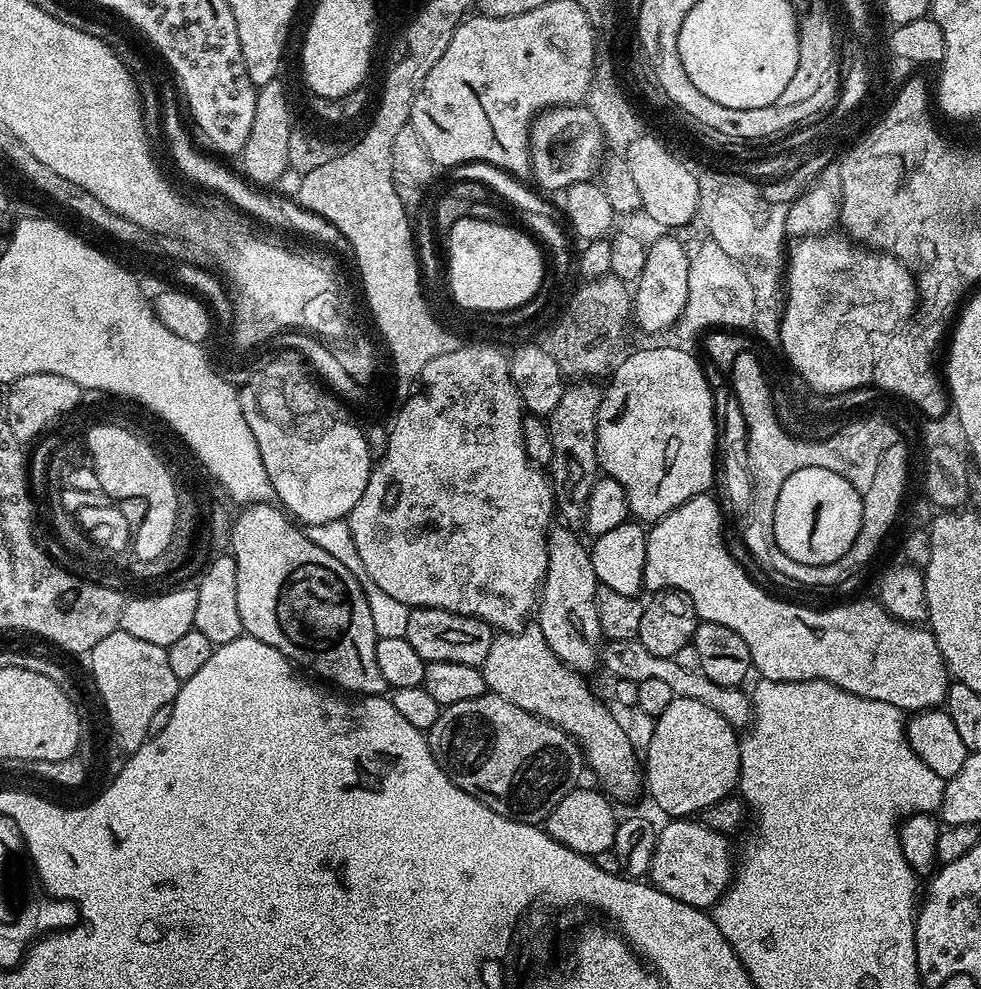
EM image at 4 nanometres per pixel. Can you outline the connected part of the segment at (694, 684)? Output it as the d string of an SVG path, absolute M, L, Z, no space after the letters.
M640 639L634 640L610 640L602 648L602 664L608 667L615 679L630 678L630 682L641 684L646 678L658 678L661 682L670 685L673 697L694 698L702 702L702 706L710 706L710 710L718 710L737 730L744 730L752 723L752 698L743 687L727 688L718 686L718 682L710 682L702 671L686 670L678 666L678 662L671 656L659 656L650 654L646 646L642 646Z

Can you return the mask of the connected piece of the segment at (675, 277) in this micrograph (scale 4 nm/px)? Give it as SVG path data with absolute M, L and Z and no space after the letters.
M672 234L649 243L646 263L633 291L633 319L648 332L671 329L685 308L688 296L688 274L691 255Z

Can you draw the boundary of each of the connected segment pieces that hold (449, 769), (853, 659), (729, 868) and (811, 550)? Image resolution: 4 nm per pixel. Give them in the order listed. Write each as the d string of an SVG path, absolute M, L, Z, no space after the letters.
M489 691L478 698L470 698L470 702L447 705L426 735L438 766L462 791L519 824L543 825L550 810L554 810L570 790L577 788L581 783L580 775L586 772L584 753L567 732Z
M712 494L695 496L690 498L682 506L675 508L670 514L666 514L661 520L655 521L647 533L648 545L646 546L646 566L644 567L644 588L649 593L655 594L665 590L675 590L685 592L694 602L694 610L697 617L703 622L714 622L718 626L730 626L742 642L746 642L746 647L750 650L752 667L765 680L777 680L778 682L798 682L799 680L828 680L834 686L846 690L850 694L861 698L870 698L878 702L890 702L895 708L899 708L905 714L915 714L927 712L941 707L948 699L948 685L950 683L950 673L942 654L938 650L938 642L932 637L931 631L927 627L914 624L903 624L900 620L895 620L887 610L880 604L879 599L856 600L853 604L840 604L837 608L824 608L819 612L816 608L803 608L800 604L791 604L788 600L779 600L776 596L771 596L768 592L763 592L761 585L749 578L747 573L740 568L738 562L733 558L729 545L724 545L724 536L720 533L720 508L716 505L716 500Z
M672 818L665 828L659 829L656 838L654 862L650 862L647 879L662 894L678 898L695 908L711 909L732 883L734 852L728 845L729 837L716 832L696 818Z
M810 466L790 474L782 482L782 490L776 492L774 506L774 538L782 546L782 554L802 562L806 566L822 566L838 562L862 526L862 493L831 470Z

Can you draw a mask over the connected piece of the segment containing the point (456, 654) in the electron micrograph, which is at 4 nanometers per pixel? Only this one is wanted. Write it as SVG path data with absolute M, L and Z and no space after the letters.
M413 608L408 613L410 622L406 626L404 640L414 646L418 658L434 662L458 662L462 666L480 668L490 654L494 630L486 622L466 614L454 614L450 610L437 608Z

